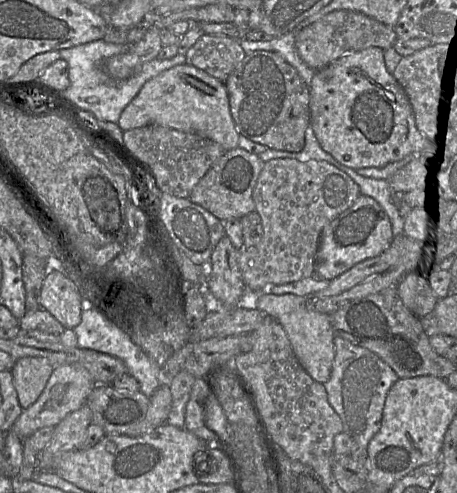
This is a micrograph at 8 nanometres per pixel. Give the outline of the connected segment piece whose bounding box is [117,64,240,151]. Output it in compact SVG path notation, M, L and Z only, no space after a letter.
M188 64L174 66L147 81L124 108L117 125L123 132L158 125L197 134L216 142L225 151L238 148L240 137L230 113L225 84Z

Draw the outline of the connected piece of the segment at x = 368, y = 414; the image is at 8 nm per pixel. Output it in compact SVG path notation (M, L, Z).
M334 336L334 346L335 356L331 375L324 383L328 402L342 420L343 431L360 449L367 450L369 442L381 427L387 394L399 377L378 355L341 336Z

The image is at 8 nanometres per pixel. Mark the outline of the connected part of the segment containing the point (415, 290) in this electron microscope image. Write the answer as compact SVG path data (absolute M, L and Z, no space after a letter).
M426 270L408 275L396 285L396 290L403 304L419 318L432 313L439 300L439 293Z

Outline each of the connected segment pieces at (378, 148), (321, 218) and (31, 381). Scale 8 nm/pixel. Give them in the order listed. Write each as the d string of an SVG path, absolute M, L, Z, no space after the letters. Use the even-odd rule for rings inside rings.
M381 48L343 55L315 71L308 88L310 126L321 148L342 165L353 170L380 168L406 157L418 158L425 151L412 106L387 71Z
M273 159L264 163L253 189L255 211L260 215L263 235L260 242L239 250L239 265L248 289L263 292L268 286L289 284L315 274L315 257L322 230L351 207L360 195L357 184L344 172L320 160Z
M23 357L17 360L11 374L20 406L32 405L43 392L53 367L40 357Z

